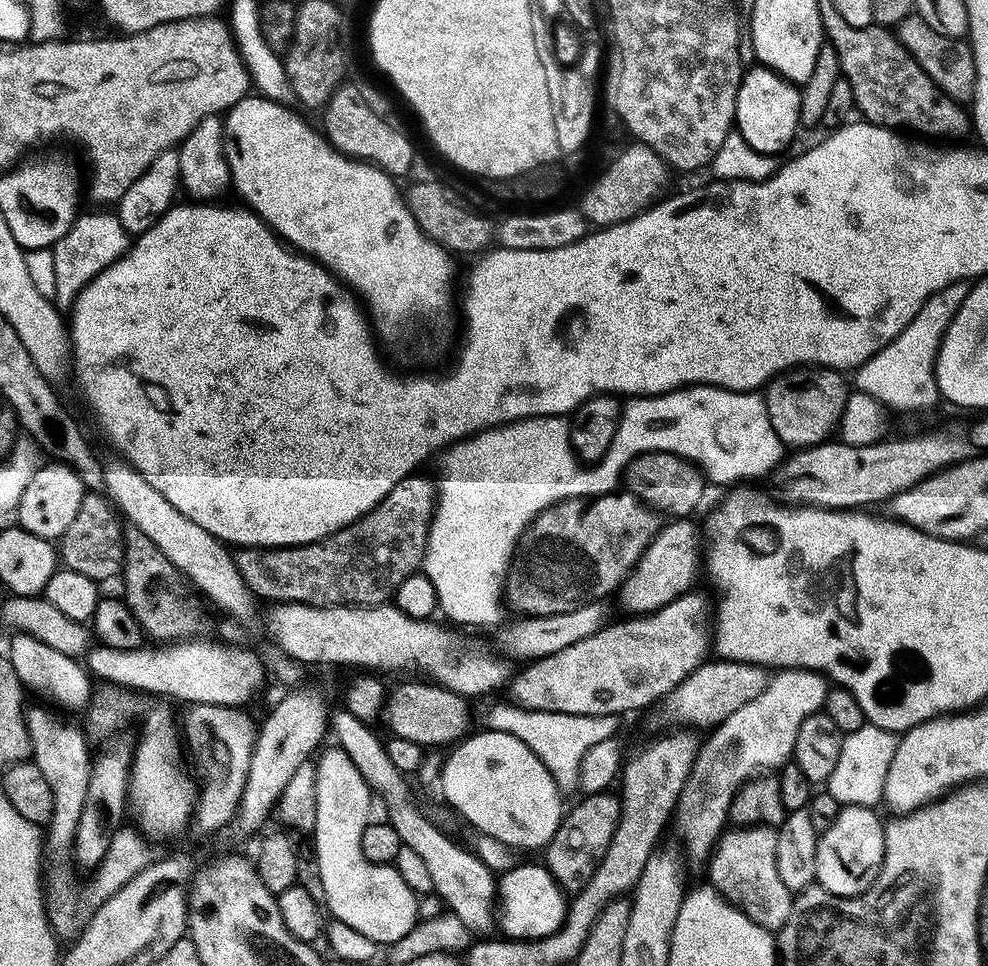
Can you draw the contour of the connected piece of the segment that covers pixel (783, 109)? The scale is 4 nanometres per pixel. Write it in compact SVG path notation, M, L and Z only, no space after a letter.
M752 66L745 71L738 86L735 131L762 155L776 156L796 136L801 127L799 118L801 89L784 80L771 68Z

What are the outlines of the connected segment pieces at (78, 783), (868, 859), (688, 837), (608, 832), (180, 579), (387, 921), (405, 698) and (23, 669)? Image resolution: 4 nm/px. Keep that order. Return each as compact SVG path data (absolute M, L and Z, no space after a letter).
M32 707L27 711L25 720L32 744L32 760L42 770L43 777L49 782L54 794L54 810L44 832L44 852L53 861L47 863L44 876L45 907L53 933L59 939L71 942L83 932L90 918L98 909L136 877L141 870L153 863L151 843L144 834L132 826L122 826L111 839L105 858L91 873L92 878L84 885L76 880L75 869L71 866L71 851L76 840L77 822L84 809L89 778L92 776L92 753L88 750L89 739L85 731L66 722L59 713L44 708Z
M847 805L841 807L830 830L819 833L816 842L816 879L819 887L830 894L845 898L860 898L868 887L876 884L876 875L884 861L884 824L871 807Z
M802 668L777 671L758 698L746 702L741 709L734 711L734 714L730 714L721 724L707 733L708 741L704 740L699 745L699 752L692 764L689 777L682 786L674 813L676 832L680 835L680 840L684 843L690 859L704 862L711 857L716 841L720 839L729 823L728 811L732 805L732 799L747 780L751 780L761 770L779 770L793 759L799 727L806 718L823 709L829 687L829 681L818 672L805 672Z
M605 790L585 795L583 799L581 804L576 804L569 812L567 809L563 813L558 830L542 852L544 867L568 894L580 892L590 882L591 876L602 862L603 855L610 847L615 830L618 829L619 795Z
M146 536L129 539L124 547L122 581L129 595L124 603L135 615L145 635L156 642L175 642L203 635L206 614L201 610L203 597L194 581L176 568L162 550Z
M327 748L314 760L317 798L314 845L326 890L326 908L335 919L354 926L358 934L366 934L377 946L387 946L398 942L417 925L418 896L402 882L402 874L398 874L395 866L372 864L362 854L362 830L370 823L368 815L372 812L374 793L343 748Z
M435 682L424 684L400 684L389 691L382 713L388 719L389 733L401 736L421 746L428 744L448 744L452 746L461 738L469 735L472 724L472 712L468 709L469 701L448 688L442 688Z
M23 634L12 637L14 638L8 644L6 659L14 666L14 674L18 674L18 678L29 693L37 692L38 695L53 700L57 704L55 707L60 710L64 710L62 708L87 709L94 695L94 687L92 688L93 681L83 663L59 653L36 637Z

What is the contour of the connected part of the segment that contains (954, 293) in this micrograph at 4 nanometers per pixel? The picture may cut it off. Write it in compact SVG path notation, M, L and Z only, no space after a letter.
M960 280L958 283L951 284L949 287L946 287L941 292L937 292L933 296L929 296L926 303L923 304L922 307L920 307L920 310L918 314L915 315L915 318L911 320L907 324L906 327L901 330L895 339L893 339L890 343L885 344L879 351L875 353L875 355L871 356L870 359L867 360L864 364L860 365L859 368L855 371L854 376L856 376L856 384L854 380L854 386L857 391L861 391L864 393L870 394L875 400L879 401L881 404L883 404L885 407L888 407L889 409L896 409L896 410L922 410L924 408L930 408L932 407L937 401L941 399L941 394L939 390L937 389L937 382L936 382L936 376L935 376L935 365L936 365L936 358L937 354L940 351L941 342L944 338L944 334L947 331L947 328L952 323L953 317L956 316L957 310L961 308L962 302L965 301L965 299L969 296L969 290L971 288L971 283L966 280Z

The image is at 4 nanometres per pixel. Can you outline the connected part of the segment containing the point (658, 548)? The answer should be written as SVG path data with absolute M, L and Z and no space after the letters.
M674 518L667 521L656 533L655 538L648 544L647 550L640 556L631 572L624 578L624 583L618 589L618 596L624 599L624 604L632 614L647 614L656 612L660 608L674 601L680 595L687 593L698 570L698 540L700 542L699 525L690 518Z

